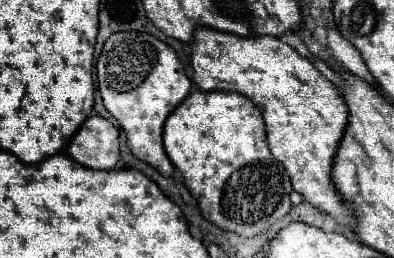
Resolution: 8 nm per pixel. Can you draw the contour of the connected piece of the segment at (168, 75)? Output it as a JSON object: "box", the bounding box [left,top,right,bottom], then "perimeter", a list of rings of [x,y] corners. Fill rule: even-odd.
{"box":[98,31,192,175],"perimeter":[[[126,31],[108,37],[98,63],[98,91],[104,107],[126,131],[130,151],[162,175],[172,175],[174,167],[162,145],[162,127],[166,117],[190,93],[192,81],[184,73],[176,51],[150,33]]]}

